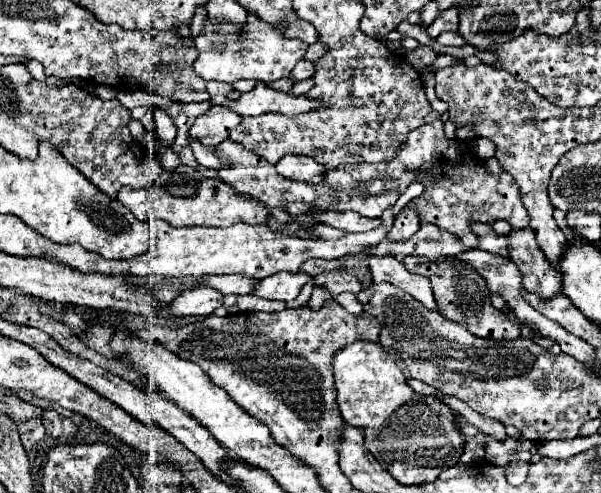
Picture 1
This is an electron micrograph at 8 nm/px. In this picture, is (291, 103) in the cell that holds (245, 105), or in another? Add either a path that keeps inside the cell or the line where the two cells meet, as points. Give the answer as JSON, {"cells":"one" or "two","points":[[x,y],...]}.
{"cells":"one","points":[[271,94]]}

